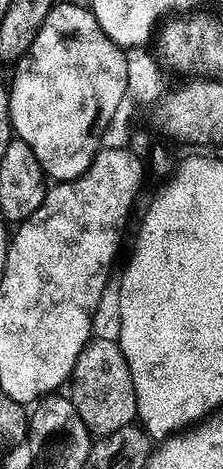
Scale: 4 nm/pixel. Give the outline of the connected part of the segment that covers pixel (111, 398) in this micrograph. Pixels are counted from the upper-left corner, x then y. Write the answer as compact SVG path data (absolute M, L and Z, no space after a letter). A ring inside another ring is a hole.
M94 338L84 346L84 350L80 350L80 358L76 358L76 366L68 381L68 395L76 406L76 414L80 414L84 426L95 437L107 436L112 434L112 430L135 423L138 415L136 390L132 386L132 374L117 339Z

